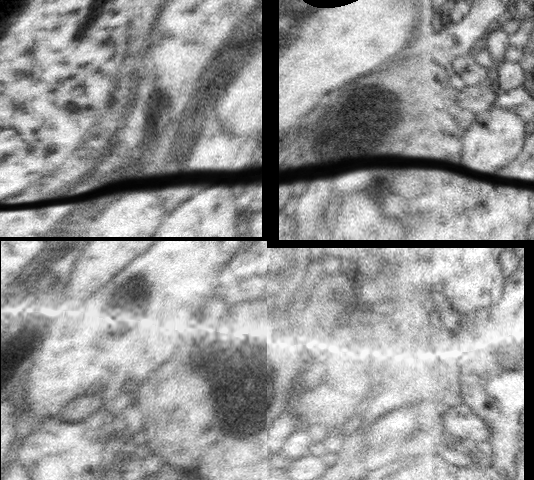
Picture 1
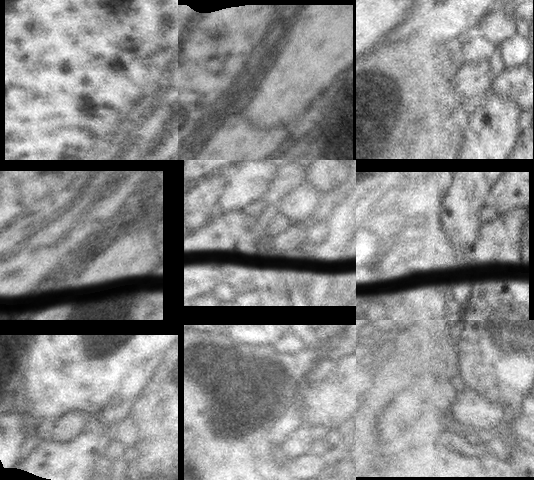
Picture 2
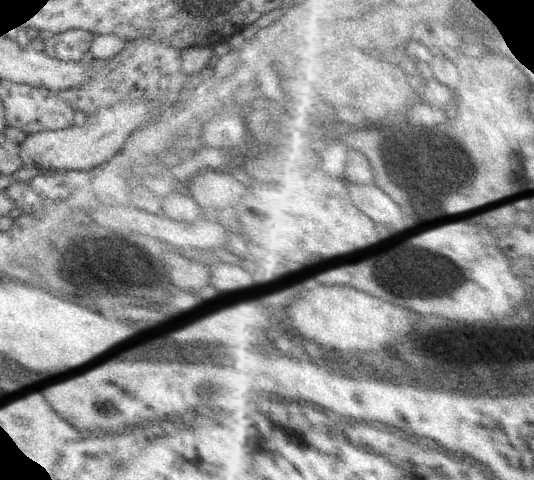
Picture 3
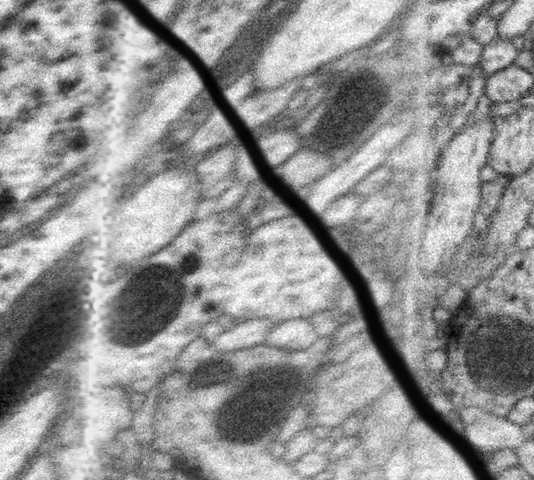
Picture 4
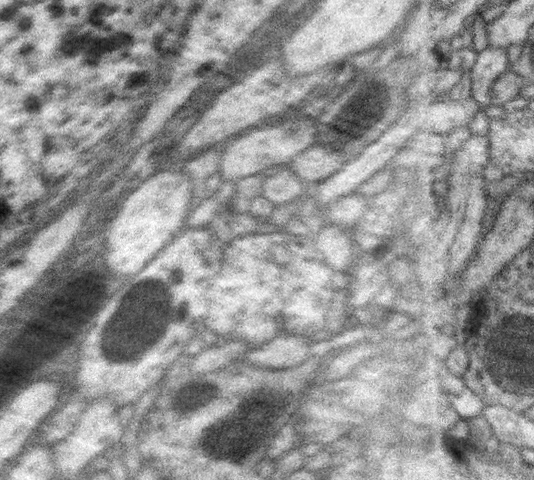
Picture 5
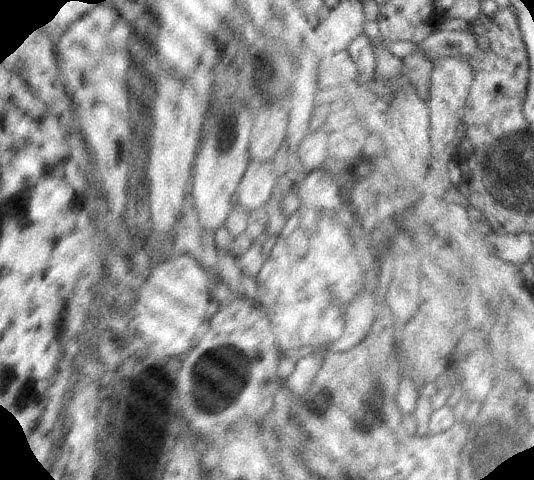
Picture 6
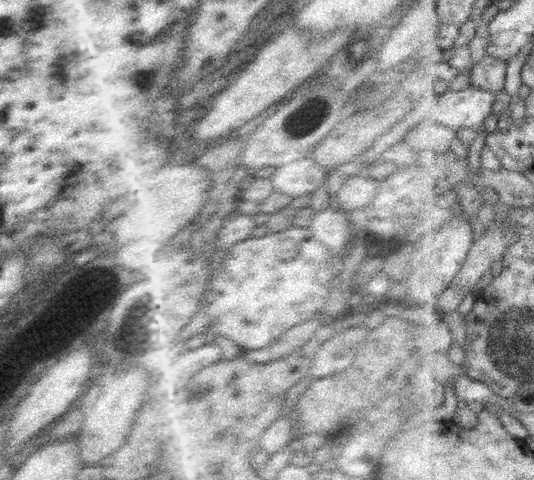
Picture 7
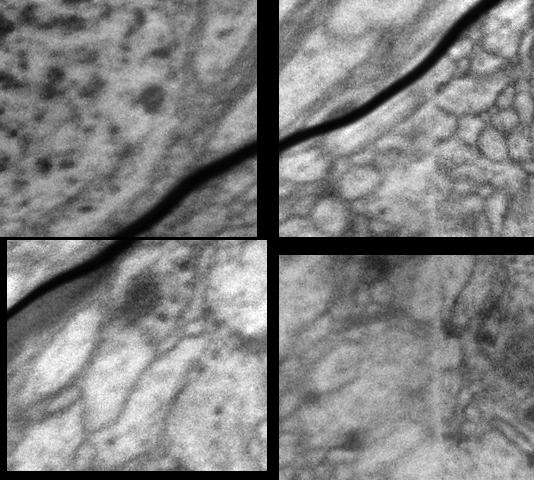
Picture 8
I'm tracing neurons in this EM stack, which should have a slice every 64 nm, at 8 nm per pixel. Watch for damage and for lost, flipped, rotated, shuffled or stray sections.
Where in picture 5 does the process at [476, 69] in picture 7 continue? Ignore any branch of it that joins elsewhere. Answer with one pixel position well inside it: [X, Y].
[492, 63]

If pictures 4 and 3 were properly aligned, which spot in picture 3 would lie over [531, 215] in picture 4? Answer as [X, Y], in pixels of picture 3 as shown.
[77, 55]

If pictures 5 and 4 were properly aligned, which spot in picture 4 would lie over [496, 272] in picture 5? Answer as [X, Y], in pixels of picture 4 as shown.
[483, 272]

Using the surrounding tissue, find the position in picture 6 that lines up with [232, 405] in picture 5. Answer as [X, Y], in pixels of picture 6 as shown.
[351, 388]

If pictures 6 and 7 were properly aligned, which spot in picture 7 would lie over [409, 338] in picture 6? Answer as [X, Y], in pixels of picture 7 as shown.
[314, 389]

